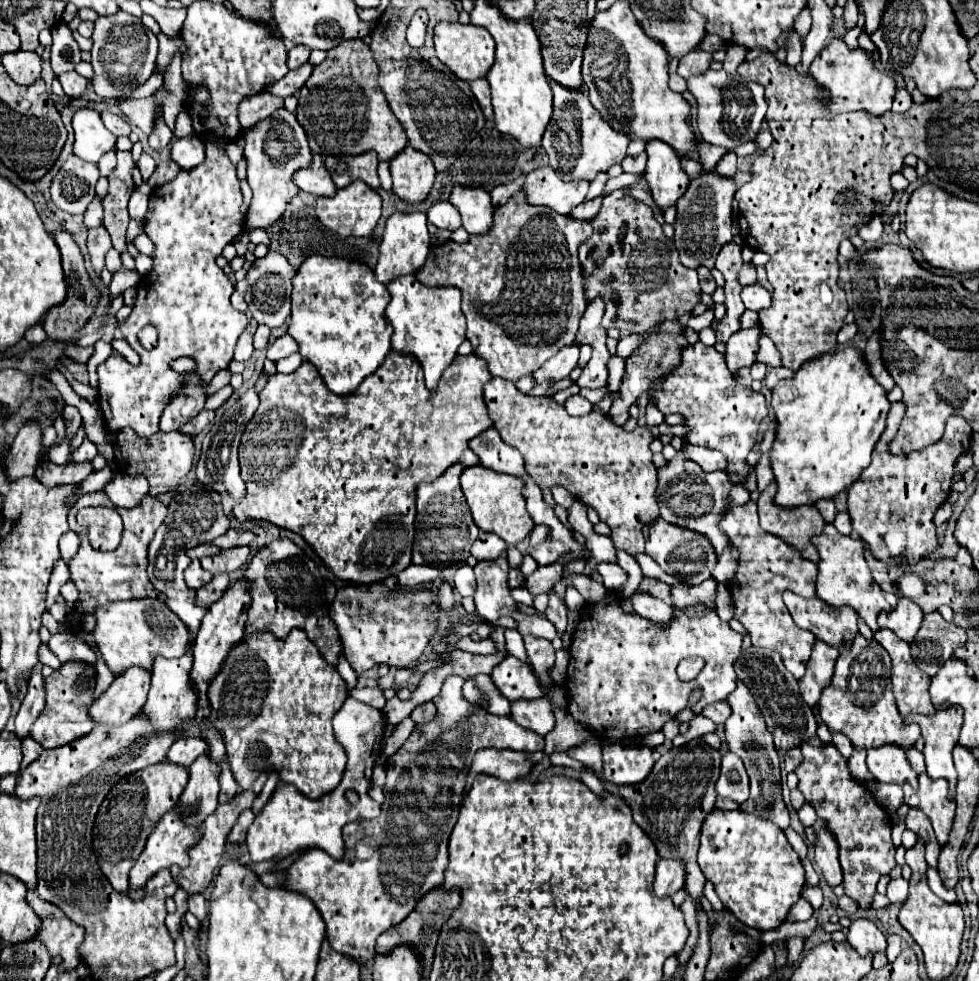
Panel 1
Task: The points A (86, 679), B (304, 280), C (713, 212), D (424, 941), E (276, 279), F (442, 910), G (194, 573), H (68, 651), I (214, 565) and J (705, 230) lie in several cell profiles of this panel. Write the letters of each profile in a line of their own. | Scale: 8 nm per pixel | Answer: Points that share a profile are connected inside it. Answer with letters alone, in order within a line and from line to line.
A
B
C J
D F
E
G
H
I

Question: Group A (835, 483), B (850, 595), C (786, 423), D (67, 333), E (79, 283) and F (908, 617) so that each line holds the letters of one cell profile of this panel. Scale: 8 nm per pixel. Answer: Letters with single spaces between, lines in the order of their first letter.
A C
B
D E
F

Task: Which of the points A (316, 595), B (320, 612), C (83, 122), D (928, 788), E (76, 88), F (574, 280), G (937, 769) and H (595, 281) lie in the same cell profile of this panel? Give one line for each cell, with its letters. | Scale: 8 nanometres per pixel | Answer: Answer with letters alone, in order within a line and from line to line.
A B
C
D
E
F
G
H

